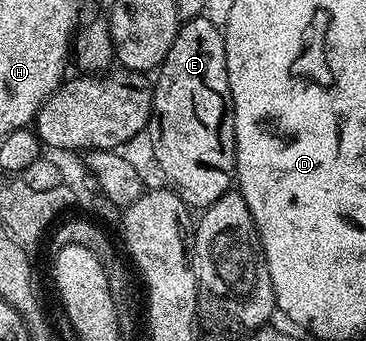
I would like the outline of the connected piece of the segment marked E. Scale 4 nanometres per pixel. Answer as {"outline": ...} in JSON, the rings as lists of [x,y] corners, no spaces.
{"outline":[[[206,16],[186,20],[158,68],[158,75],[154,82],[152,117],[147,128],[155,159],[191,209],[207,208],[232,188],[236,168],[233,98],[227,78],[225,37],[220,26],[211,23]]]}

